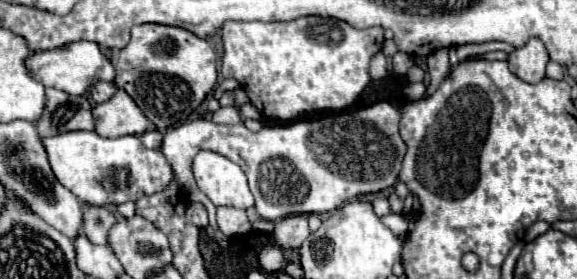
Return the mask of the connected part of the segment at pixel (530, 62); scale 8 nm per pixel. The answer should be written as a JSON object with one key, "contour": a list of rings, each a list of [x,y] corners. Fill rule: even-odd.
{"contour":[[[529,38],[525,46],[515,48],[507,56],[509,70],[521,78],[523,82],[537,84],[545,78],[545,64],[549,62],[549,54],[539,38]]]}

